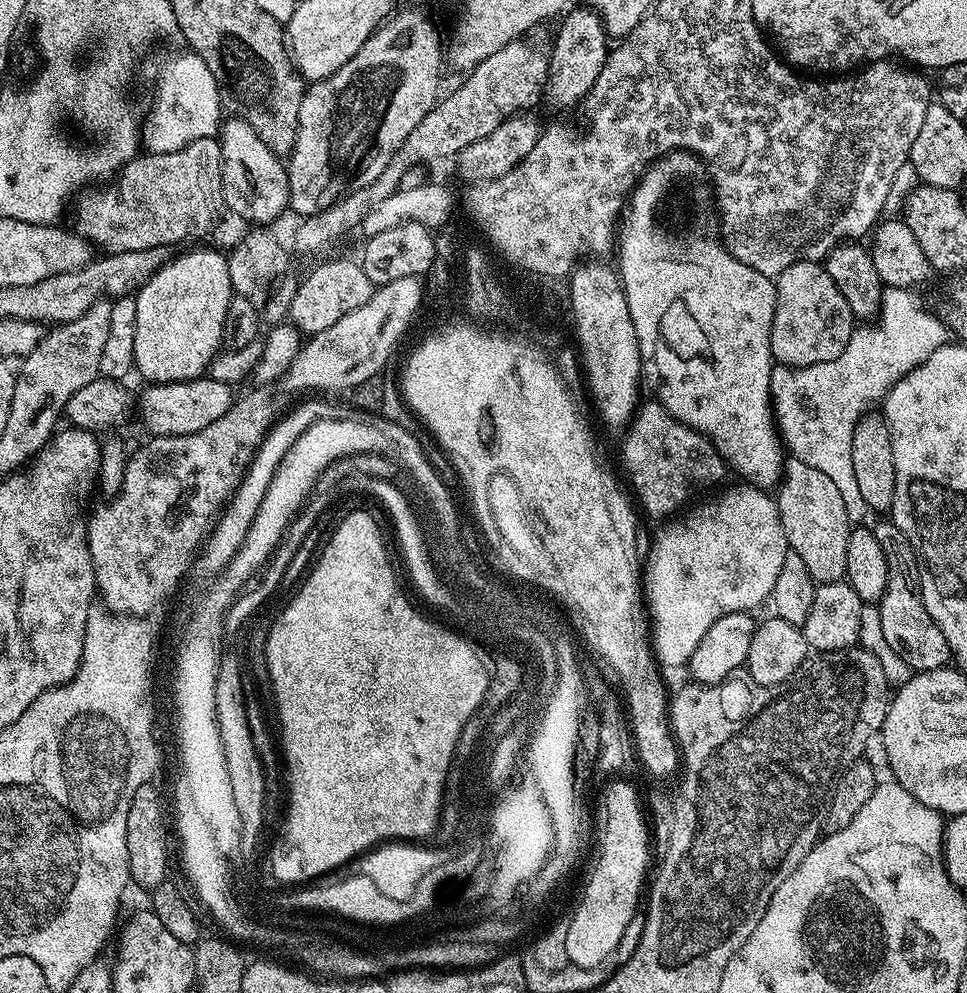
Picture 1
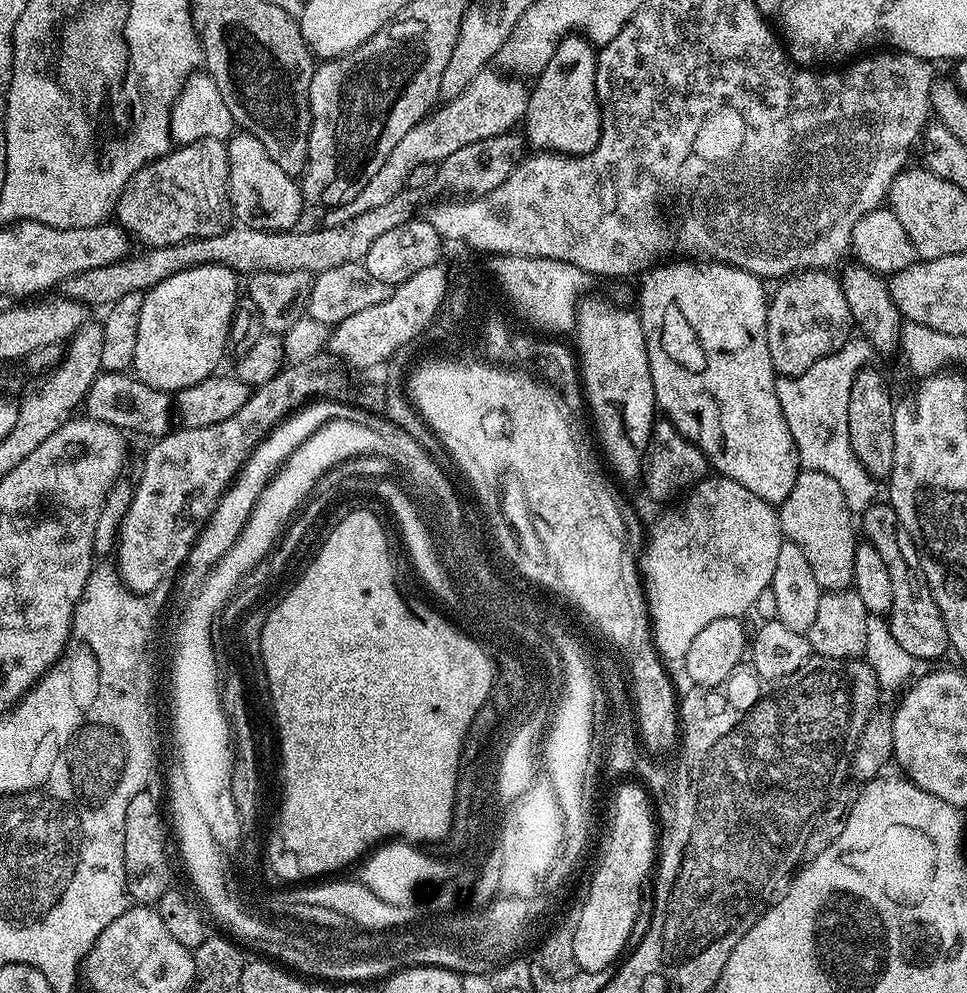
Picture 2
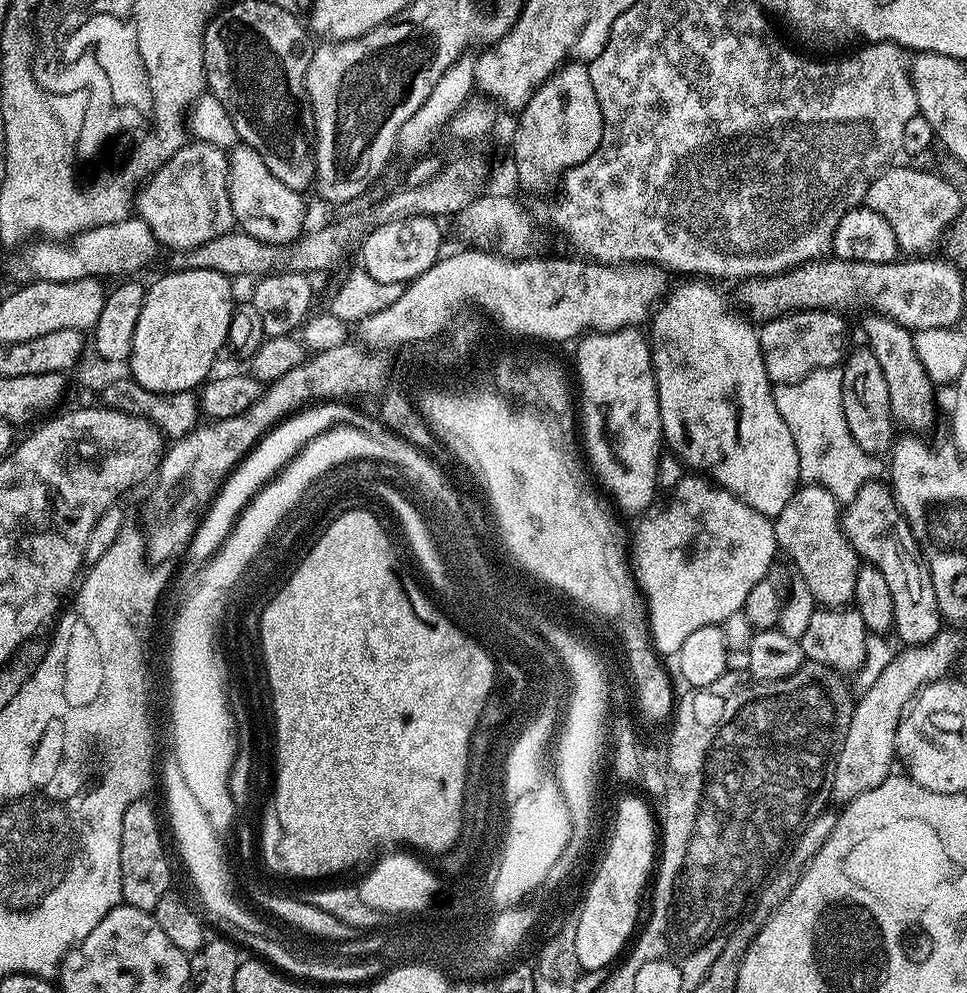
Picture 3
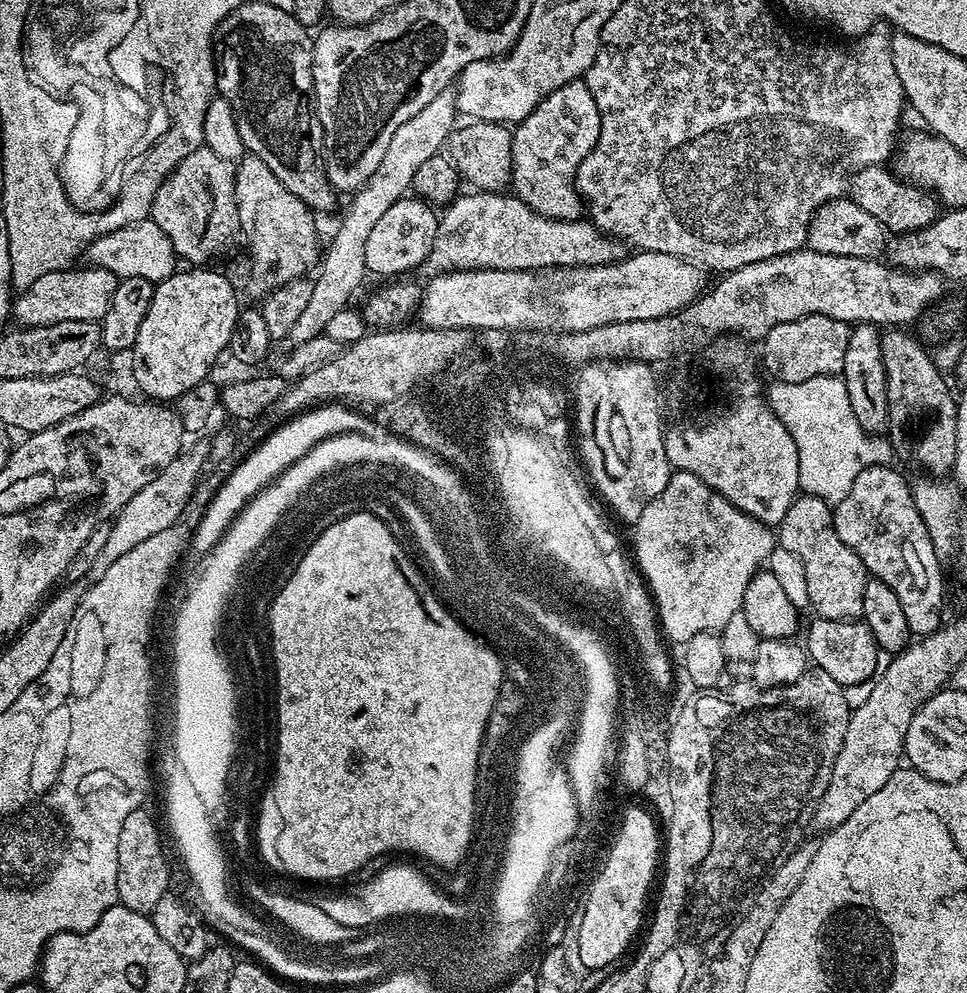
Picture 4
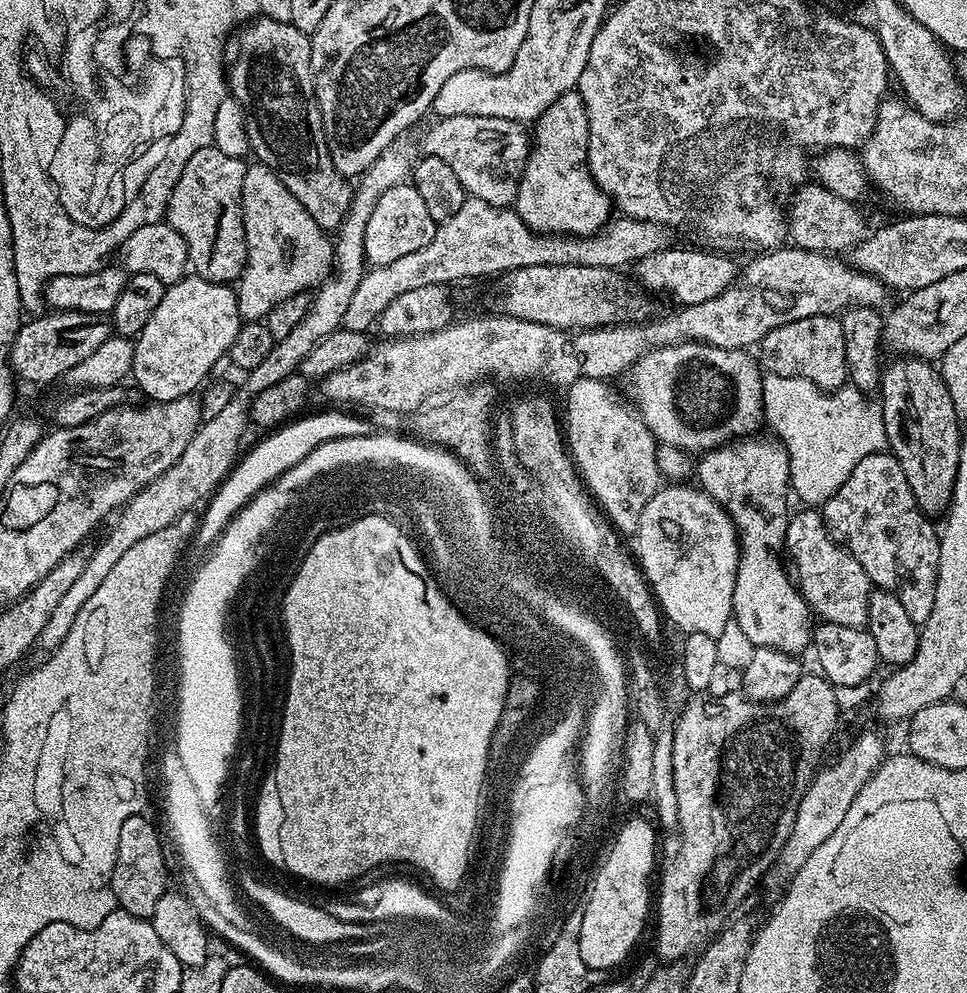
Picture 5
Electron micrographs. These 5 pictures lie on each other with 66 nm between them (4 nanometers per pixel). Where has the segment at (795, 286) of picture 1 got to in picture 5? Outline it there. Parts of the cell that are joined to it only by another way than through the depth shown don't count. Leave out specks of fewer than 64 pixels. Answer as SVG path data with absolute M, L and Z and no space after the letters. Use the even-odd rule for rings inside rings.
M815 316L814 318L798 318L798 322L786 322L786 326L778 326L766 334L758 345L759 363L767 374L778 374L786 378L806 378L806 382L814 382L814 386L825 390L843 388L849 383L846 366L846 343L842 326L836 316Z

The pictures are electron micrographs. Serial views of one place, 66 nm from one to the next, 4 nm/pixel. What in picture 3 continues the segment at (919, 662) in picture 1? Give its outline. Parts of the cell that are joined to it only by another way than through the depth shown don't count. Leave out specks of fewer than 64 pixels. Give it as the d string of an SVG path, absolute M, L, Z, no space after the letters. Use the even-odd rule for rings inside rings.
M874 479L869 484L864 484L862 490L858 490L858 494L854 494L852 501L843 505L844 533L861 561L882 570L886 583L890 586L890 594L894 597L894 632L895 635L900 635L900 644L907 646L928 643L942 631L942 617L938 598L934 594L934 582L930 578L928 563L920 553L920 543L914 538L902 510L896 504L896 496L887 483L880 483L879 479Z

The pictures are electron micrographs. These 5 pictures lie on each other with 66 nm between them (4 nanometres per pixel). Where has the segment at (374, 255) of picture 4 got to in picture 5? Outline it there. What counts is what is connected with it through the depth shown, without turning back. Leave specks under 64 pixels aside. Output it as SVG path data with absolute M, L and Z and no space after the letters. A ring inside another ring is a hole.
M405 182L386 190L382 198L378 198L378 206L374 206L374 214L370 214L370 222L366 222L366 246L364 258L369 265L381 268L405 254L414 254L414 250L422 250L422 246L430 243L436 233L436 221L426 210L426 202L422 202L422 194L418 194L411 182Z

